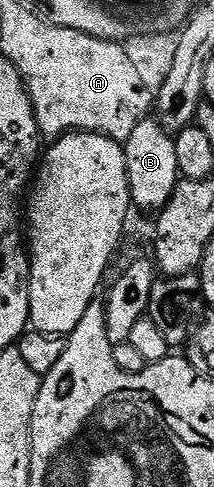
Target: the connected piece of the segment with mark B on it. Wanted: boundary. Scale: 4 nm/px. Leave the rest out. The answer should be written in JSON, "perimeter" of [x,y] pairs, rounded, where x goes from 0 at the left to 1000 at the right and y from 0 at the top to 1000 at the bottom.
{"perimeter":[[[687,238],[636,255],[617,279],[579,287],[589,351],[607,380],[607,411],[631,425],[734,435],[762,431],[832,382],[841,355],[822,329],[818,277],[743,251],[734,240]]]}

